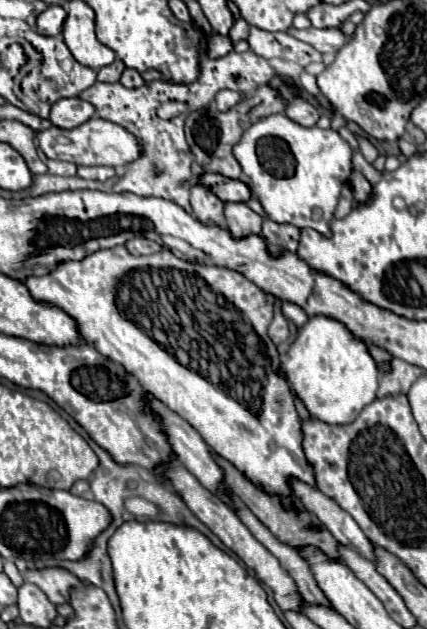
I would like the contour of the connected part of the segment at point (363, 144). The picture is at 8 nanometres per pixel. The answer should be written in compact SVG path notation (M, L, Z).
M357 137L357 141L359 141L359 147L361 147L361 153L363 153L363 157L369 161L369 163L373 163L373 159L377 159L377 149L371 145L371 141L367 141L367 139L363 139L363 137Z

